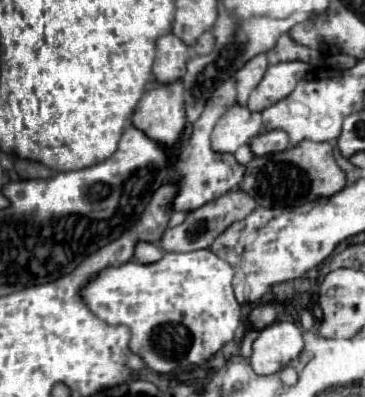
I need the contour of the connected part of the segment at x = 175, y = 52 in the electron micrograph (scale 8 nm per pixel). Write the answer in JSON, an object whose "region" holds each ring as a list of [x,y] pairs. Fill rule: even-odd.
{"region":[[[166,34],[156,42],[156,60],[152,64],[152,76],[156,78],[156,82],[176,82],[186,74],[188,60],[190,48],[174,34]]]}

